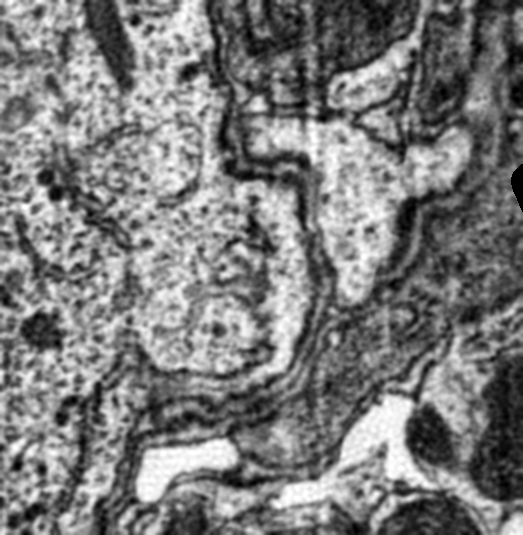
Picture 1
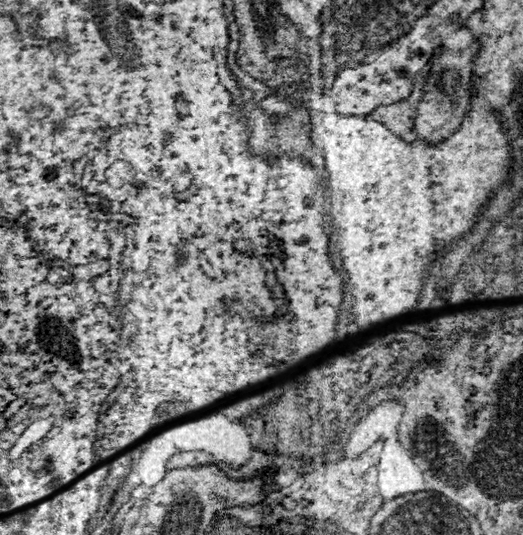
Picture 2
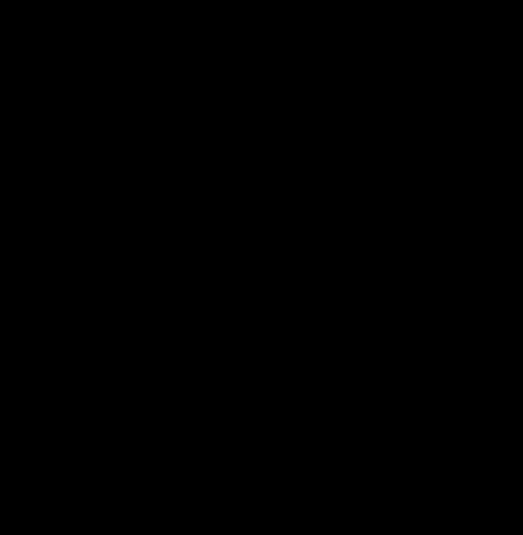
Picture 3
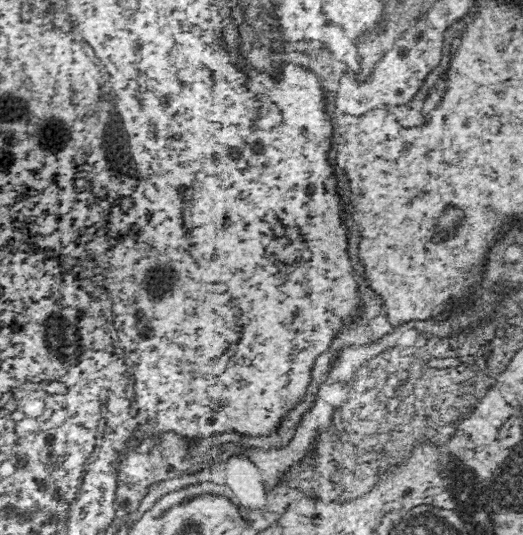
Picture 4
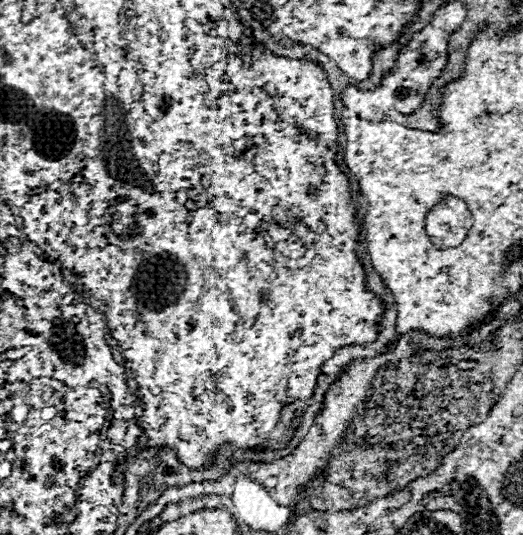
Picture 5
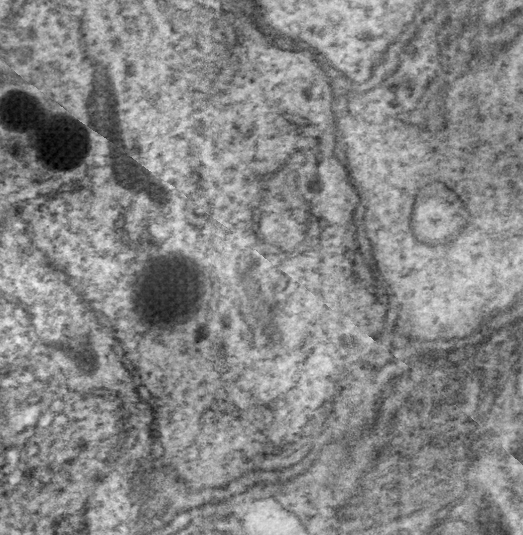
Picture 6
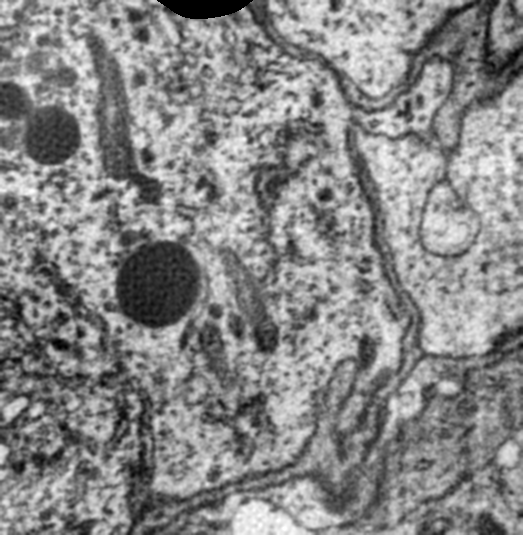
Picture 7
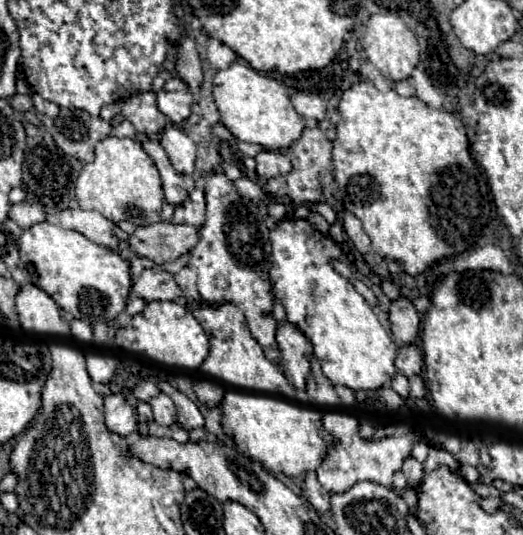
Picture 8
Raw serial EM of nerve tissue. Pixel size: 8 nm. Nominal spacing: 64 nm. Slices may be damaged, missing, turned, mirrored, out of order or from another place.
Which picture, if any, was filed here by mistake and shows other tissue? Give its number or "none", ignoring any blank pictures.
8

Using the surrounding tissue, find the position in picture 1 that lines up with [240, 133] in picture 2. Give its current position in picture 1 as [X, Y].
[236, 137]

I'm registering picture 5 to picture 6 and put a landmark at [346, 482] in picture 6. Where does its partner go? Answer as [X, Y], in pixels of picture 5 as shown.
[336, 474]

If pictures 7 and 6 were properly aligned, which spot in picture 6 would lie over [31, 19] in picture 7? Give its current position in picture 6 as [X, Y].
[21, 11]

